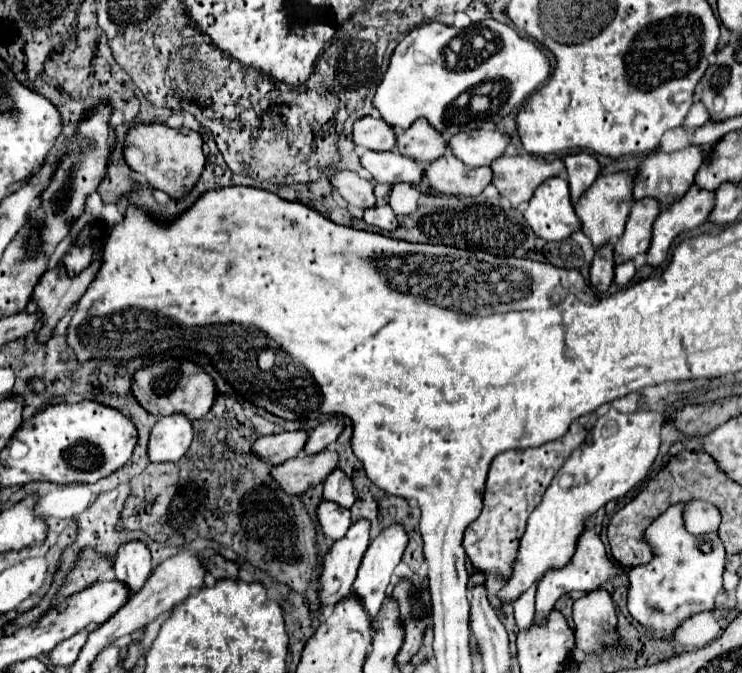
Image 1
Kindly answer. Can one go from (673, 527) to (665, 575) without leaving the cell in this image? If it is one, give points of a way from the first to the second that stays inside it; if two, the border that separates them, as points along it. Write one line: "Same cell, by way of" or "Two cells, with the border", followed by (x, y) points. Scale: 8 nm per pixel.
Same cell, by way of (672, 552)

